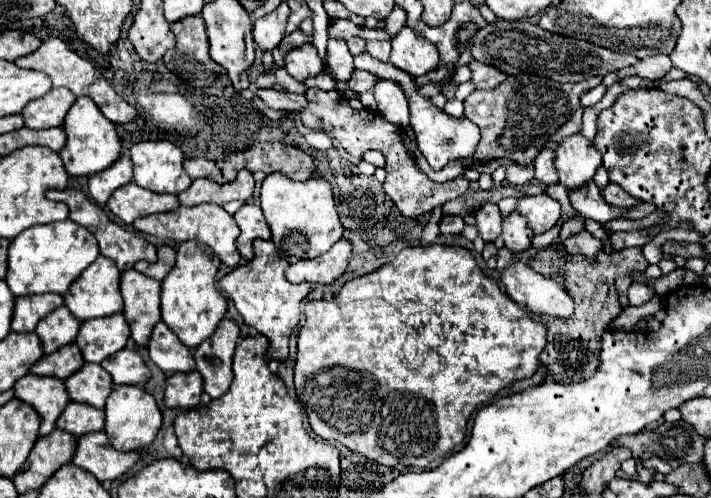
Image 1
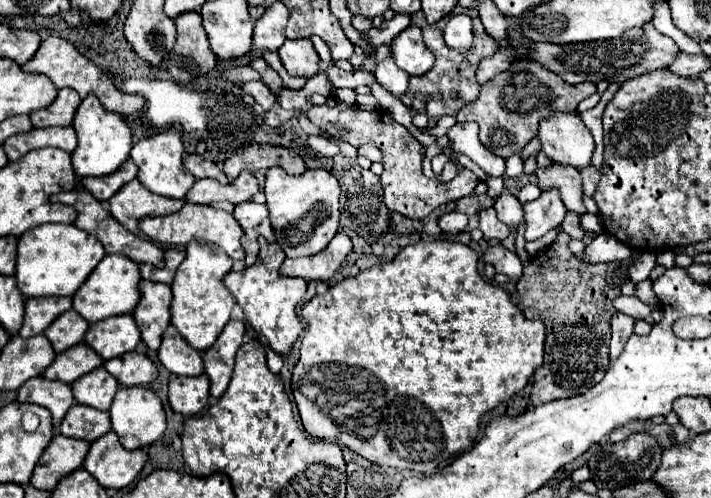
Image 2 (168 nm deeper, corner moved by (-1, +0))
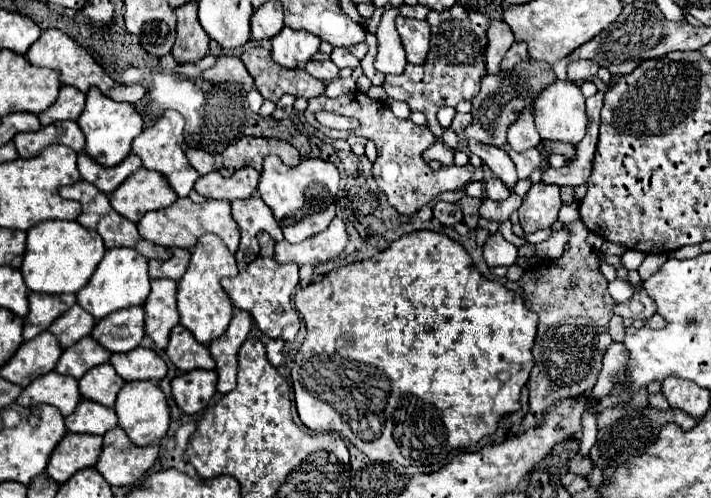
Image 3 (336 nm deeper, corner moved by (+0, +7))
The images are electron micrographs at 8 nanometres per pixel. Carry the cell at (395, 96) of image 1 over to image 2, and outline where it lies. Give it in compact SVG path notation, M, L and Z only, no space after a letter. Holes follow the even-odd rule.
M387 58L385 62L381 62L375 70L375 78L377 82L395 98L401 98L407 92L409 86L409 74L405 74L401 68L395 66L393 58Z

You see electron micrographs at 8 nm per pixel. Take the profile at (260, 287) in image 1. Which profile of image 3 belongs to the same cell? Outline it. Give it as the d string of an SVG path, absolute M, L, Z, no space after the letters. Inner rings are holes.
M260 233L258 243L260 255L250 265L246 265L236 277L222 279L220 285L226 289L226 295L232 299L232 305L236 309L248 311L254 317L256 325L266 337L294 341L296 333L300 331L300 319L298 313L292 309L290 295L298 285L298 265L296 263L280 265L274 261L274 239L268 233Z

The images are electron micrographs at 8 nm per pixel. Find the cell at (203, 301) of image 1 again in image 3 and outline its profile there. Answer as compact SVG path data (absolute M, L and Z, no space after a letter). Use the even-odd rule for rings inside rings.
M212 233L200 237L196 247L192 249L192 259L186 275L178 283L178 311L180 323L204 345L210 345L216 337L220 337L232 319L232 301L220 287L222 277L236 277L238 265L234 255L228 251L224 241Z

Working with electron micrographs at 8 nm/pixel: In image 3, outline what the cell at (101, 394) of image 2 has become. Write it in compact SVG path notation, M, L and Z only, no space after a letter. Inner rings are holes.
M110 363L90 369L80 381L80 393L84 399L96 401L106 407L114 407L116 395L124 385L124 379L112 369Z

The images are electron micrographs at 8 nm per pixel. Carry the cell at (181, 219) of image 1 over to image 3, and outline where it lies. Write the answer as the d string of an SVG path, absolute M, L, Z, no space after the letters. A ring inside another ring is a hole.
M188 197L184 199L176 199L170 207L166 209L158 209L158 211L150 211L146 213L140 223L138 223L138 231L148 239L154 241L158 245L164 247L184 247L184 249L192 249L196 245L196 241L204 235L204 233L214 233L218 237L224 239L226 247L236 253L238 243L240 243L240 229L236 225L236 221L230 215L230 203L224 199L218 201L204 201L204 203L192 203Z

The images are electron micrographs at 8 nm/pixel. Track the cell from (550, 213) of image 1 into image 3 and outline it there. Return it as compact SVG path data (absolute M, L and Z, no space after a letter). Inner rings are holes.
M546 183L532 185L522 207L518 209L524 233L548 229L558 219L560 207L562 207L560 189L556 185L546 185Z

